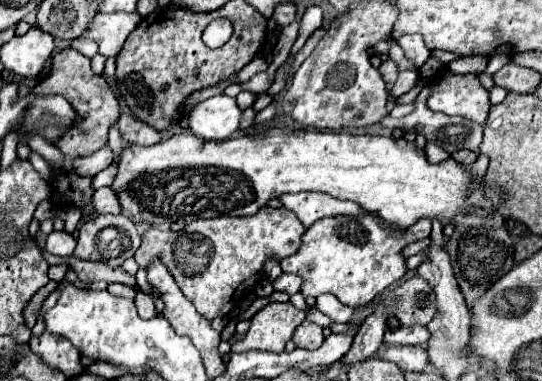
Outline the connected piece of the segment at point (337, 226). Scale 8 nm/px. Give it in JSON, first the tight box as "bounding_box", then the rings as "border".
{"bounding_box":[281,216,431,308],"border":[[[373,216],[323,218],[303,234],[299,252],[281,260],[281,268],[283,272],[293,272],[303,278],[301,286],[303,296],[319,296],[331,292],[343,304],[359,308],[369,304],[377,294],[381,294],[389,284],[393,284],[407,272],[401,248],[407,246],[409,242],[427,238],[429,232],[431,232],[431,220],[427,218],[411,226],[405,232],[405,236],[389,234],[383,226],[379,226],[377,218]]]}

